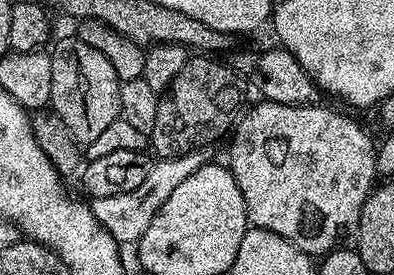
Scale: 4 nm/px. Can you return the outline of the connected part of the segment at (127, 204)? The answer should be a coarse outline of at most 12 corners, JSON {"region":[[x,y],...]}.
{"region":[[205,149],[159,159],[132,194],[94,200],[119,245],[137,245],[168,194],[209,161]]}

